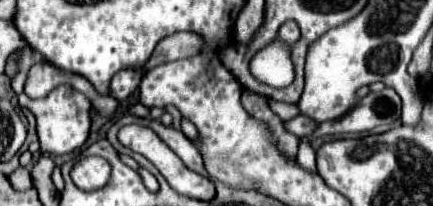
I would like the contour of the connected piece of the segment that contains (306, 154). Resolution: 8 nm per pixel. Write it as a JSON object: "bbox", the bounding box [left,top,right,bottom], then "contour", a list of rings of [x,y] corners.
{"bbox":[297,143,317,173],"contour":[[[299,143],[299,155],[297,155],[297,161],[299,165],[305,169],[305,171],[311,171],[311,173],[317,173],[317,165],[315,165],[315,151],[309,143]]]}

